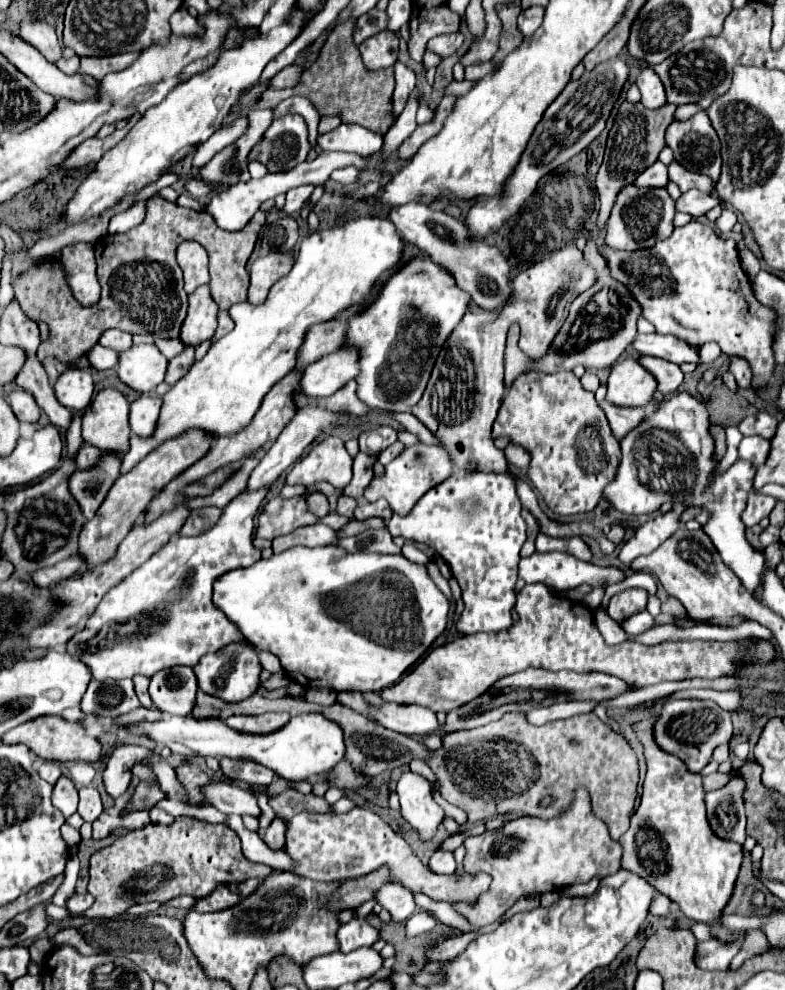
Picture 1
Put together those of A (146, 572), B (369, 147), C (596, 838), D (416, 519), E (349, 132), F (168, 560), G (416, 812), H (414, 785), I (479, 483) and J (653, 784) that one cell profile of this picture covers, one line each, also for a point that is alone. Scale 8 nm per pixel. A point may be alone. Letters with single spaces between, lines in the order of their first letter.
A F
B E
C
D I
G H
J

